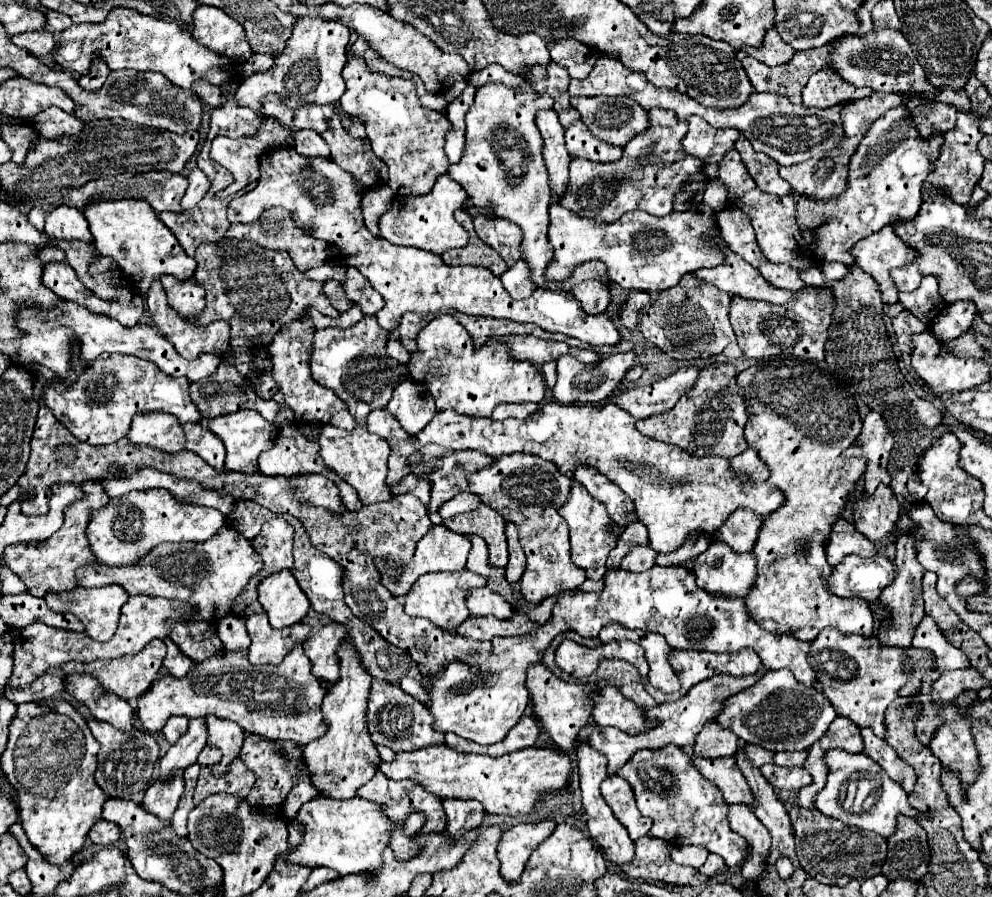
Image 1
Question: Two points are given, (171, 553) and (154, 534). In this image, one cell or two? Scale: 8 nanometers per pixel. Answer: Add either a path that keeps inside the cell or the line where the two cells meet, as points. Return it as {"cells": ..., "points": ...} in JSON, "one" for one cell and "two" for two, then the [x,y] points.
{"cells":"two","points":[[97,561],[108,566],[135,564],[160,544],[206,542],[206,540],[213,538],[225,525]]}

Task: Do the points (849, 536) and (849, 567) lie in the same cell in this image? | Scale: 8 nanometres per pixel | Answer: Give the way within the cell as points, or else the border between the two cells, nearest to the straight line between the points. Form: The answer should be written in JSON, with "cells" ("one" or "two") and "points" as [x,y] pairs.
{"cells":"two","points":[[833,567],[837,566],[846,556],[849,555],[858,555],[866,558],[871,558],[872,556],[877,556],[880,554]]}

